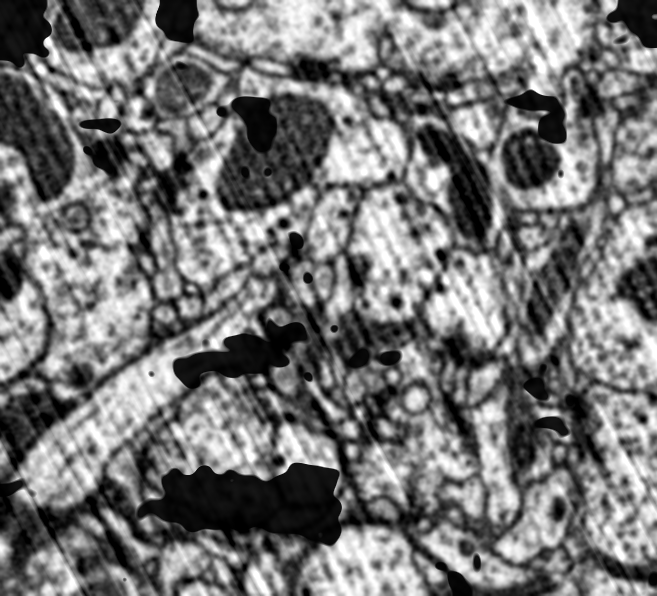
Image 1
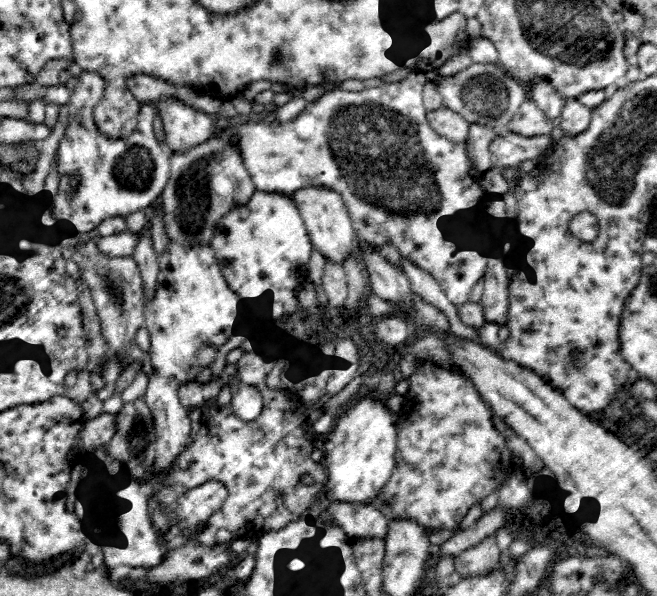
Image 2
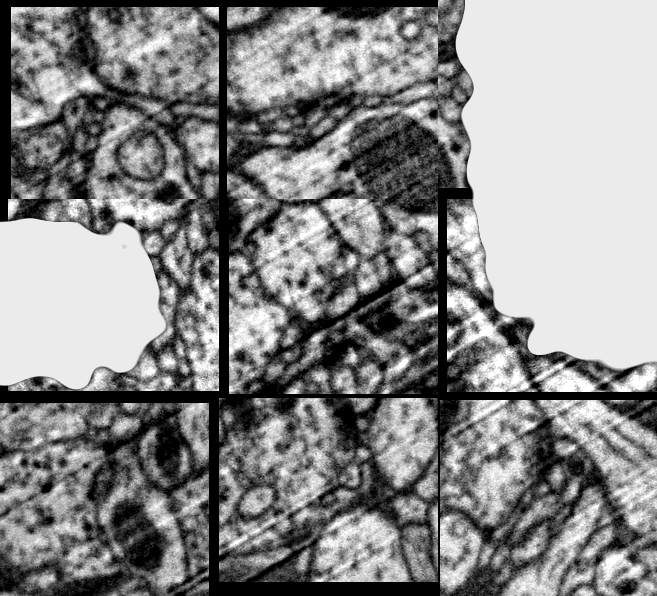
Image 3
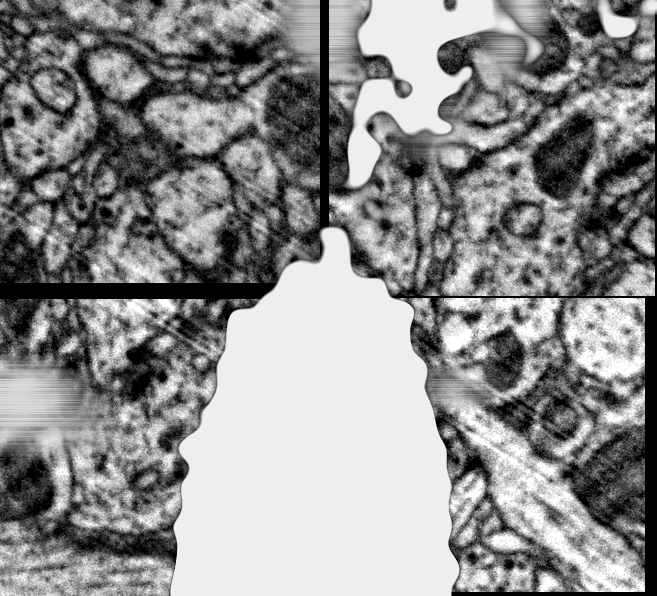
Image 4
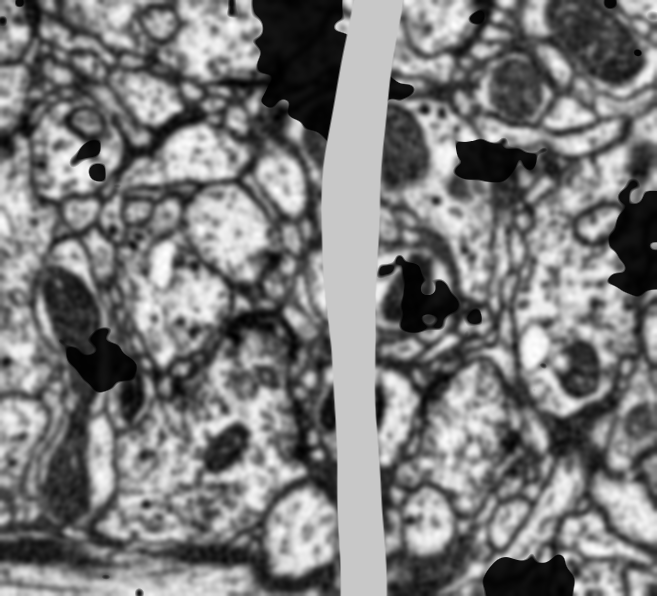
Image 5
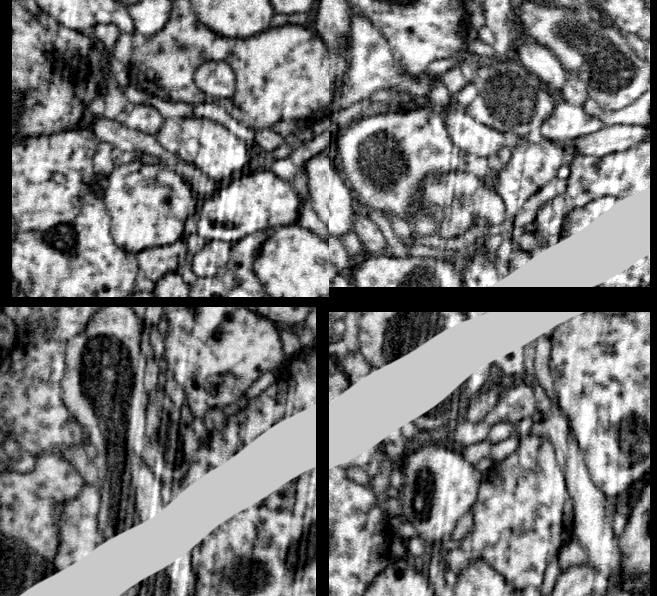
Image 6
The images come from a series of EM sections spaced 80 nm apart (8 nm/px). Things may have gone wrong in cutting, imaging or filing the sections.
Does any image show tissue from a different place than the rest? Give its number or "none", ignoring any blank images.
none

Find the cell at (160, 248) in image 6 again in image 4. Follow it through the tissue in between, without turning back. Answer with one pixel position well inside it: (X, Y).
(50, 185)

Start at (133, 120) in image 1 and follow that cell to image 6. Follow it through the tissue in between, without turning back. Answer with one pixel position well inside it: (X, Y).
(569, 122)

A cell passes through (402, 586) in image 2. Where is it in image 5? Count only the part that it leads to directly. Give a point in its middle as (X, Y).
(430, 518)

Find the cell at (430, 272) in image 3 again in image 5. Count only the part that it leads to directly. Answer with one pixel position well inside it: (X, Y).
(385, 226)

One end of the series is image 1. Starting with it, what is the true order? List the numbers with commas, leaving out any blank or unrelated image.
1, 2, 3, 4, 5, 6

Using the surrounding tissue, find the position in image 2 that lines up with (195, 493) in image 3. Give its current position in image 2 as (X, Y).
(162, 464)

